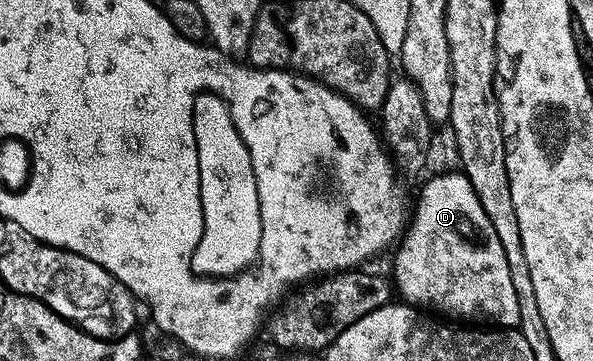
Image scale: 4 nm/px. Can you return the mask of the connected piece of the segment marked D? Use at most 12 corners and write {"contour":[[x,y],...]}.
{"contour":[[463,172],[425,185],[394,283],[517,330],[504,247]]}

